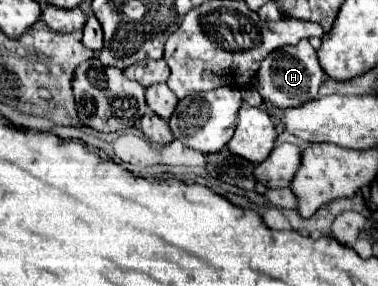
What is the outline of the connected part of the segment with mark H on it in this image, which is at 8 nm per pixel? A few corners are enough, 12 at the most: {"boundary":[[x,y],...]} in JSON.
{"boundary":[[307,39],[261,63],[255,85],[269,107],[313,101],[325,73]]}

